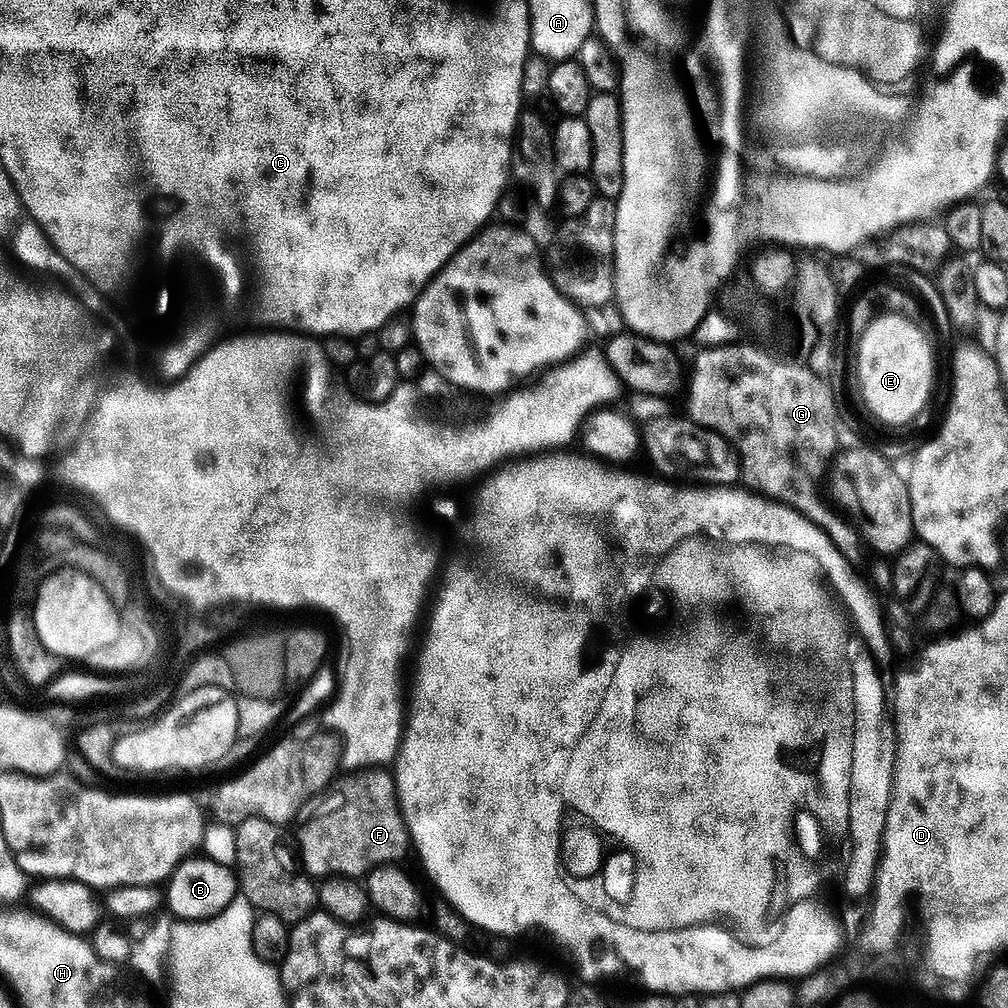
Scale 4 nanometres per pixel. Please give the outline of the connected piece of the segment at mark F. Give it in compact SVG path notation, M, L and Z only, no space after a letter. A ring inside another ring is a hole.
M358 770L353 774L348 774L345 780L343 780L343 778L337 779L335 783L325 788L323 792L319 792L317 796L306 801L300 813L296 815L294 827L296 827L296 840L294 836L294 844L298 849L301 865L304 871L313 878L327 878L330 876L364 878L367 877L373 868L376 868L380 864L390 864L399 861L401 859L399 856L402 855L404 851L409 851L410 848L410 837L408 827L404 821L404 811L400 809L400 797L396 794L396 778L395 775L388 770Z

